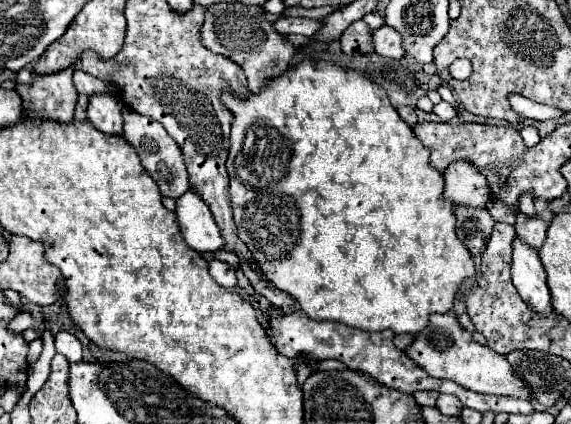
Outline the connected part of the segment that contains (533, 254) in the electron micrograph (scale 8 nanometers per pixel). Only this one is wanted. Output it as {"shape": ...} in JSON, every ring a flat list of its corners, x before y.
{"shape":[[515,239,513,245,513,263,511,263,513,283,521,295,521,299,539,313,541,317,549,317,555,313,551,305,551,291,547,287,547,275,539,261,539,255,533,247]]}

